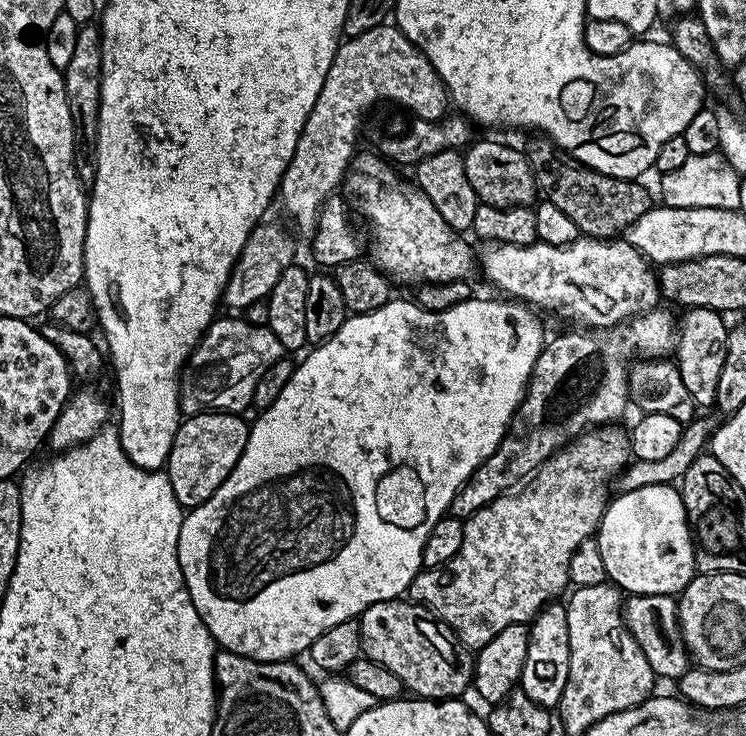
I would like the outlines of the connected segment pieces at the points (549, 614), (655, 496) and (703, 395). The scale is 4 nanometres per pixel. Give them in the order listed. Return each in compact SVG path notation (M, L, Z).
M563 603L548 604L528 624L528 645L526 646L526 666L522 666L522 674L518 685L519 691L530 698L530 702L538 702L538 706L549 710L555 709L562 698L562 690L566 690L566 678L570 674L570 630L566 630L566 607Z
M672 484L650 485L641 489L630 490L629 492L620 492L616 497L609 499L608 509L604 512L604 516L600 519L600 527L596 530L595 539L598 542L598 550L602 550L602 563L606 566L606 574L608 580L615 587L623 590L625 593L633 596L641 596L642 594L666 594L667 596L676 596L683 592L684 587L692 581L692 577L697 575L696 566L696 547L692 545L692 532L688 528L688 519L686 518L686 510L684 503L680 497L679 491Z
M690 308L678 320L678 335L674 363L682 374L690 398L701 409L708 410L716 403L718 378L722 374L722 362L726 362L726 338L729 325L724 324L725 317L709 308Z

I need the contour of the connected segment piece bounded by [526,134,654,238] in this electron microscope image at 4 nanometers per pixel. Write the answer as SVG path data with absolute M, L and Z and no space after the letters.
M540 134L535 138L537 140L530 141L526 147L526 155L530 170L536 176L537 189L543 199L554 202L558 210L563 210L585 237L619 237L653 207L654 200L648 197L639 179L623 180L602 174L578 162L578 158L574 158L564 148L559 148L547 136Z

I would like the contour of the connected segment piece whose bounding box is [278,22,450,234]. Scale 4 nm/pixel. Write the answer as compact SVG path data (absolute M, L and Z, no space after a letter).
M385 22L357 36L347 37L336 49L334 62L330 62L318 102L314 102L306 126L302 126L294 158L290 158L290 166L286 166L286 174L280 183L278 204L292 219L293 229L301 228L304 234L311 234L316 228L320 205L343 185L346 169L353 163L356 135L368 112L368 100L408 104L407 111L418 120L437 120L450 108L450 97L442 78L438 78L426 54L422 54L395 23Z

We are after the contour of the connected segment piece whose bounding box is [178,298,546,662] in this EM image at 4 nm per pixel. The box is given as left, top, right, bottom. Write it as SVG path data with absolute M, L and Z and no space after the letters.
M393 298L388 301L386 306L382 306L378 310L349 315L344 325L338 330L338 334L334 334L322 344L315 345L311 349L312 353L301 364L297 363L293 367L290 382L286 382L286 387L282 389L282 394L278 394L278 398L274 398L271 406L263 409L257 415L260 417L256 421L254 419L251 421L248 437L246 438L246 450L242 450L242 458L238 458L238 462L234 466L234 470L230 470L226 482L222 482L222 486L218 486L218 490L214 490L214 494L210 494L210 498L206 498L206 502L202 502L196 508L187 509L182 522L182 530L178 534L178 562L182 566L182 578L186 582L186 590L190 590L190 602L194 602L194 610L198 610L206 630L210 630L212 639L216 641L223 651L233 652L258 662L291 661L296 658L299 652L300 655L307 653L308 647L314 642L314 638L322 638L322 634L326 634L326 630L330 630L333 626L338 626L338 622L355 620L370 606L374 606L378 602L386 602L387 600L403 597L407 593L410 582L414 582L416 575L424 568L424 547L426 546L426 538L430 538L430 530L434 530L434 522L438 522L444 516L449 515L452 503L460 487L471 478L474 470L478 470L478 466L482 466L482 462L486 462L486 458L490 458L490 454L494 454L494 450L498 450L498 446L502 442L509 424L512 422L512 416L515 414L516 409L520 407L524 392L528 388L528 382L531 380L532 371L534 370L534 362L538 362L538 354L544 349L546 343L544 328L540 325L539 318L532 313L535 311L528 304L513 302L508 298L496 299L500 300L473 298L462 302L458 306L450 306L450 310L431 312L420 307L419 303L412 301L411 304L408 300Z

